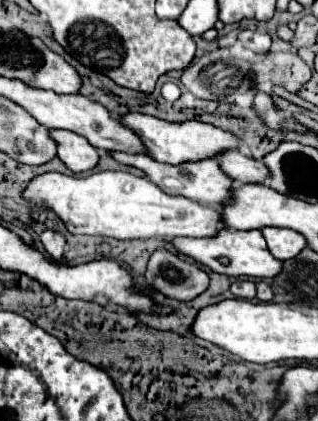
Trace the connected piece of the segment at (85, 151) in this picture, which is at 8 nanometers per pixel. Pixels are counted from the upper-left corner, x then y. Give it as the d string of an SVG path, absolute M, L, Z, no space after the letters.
M52 130L52 138L58 142L58 158L72 170L72 172L88 172L98 164L98 150L68 130Z

